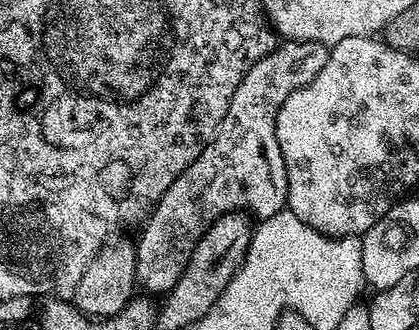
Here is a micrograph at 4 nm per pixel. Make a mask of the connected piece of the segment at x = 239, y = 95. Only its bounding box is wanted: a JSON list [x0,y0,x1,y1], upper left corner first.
[135,40,330,294]

